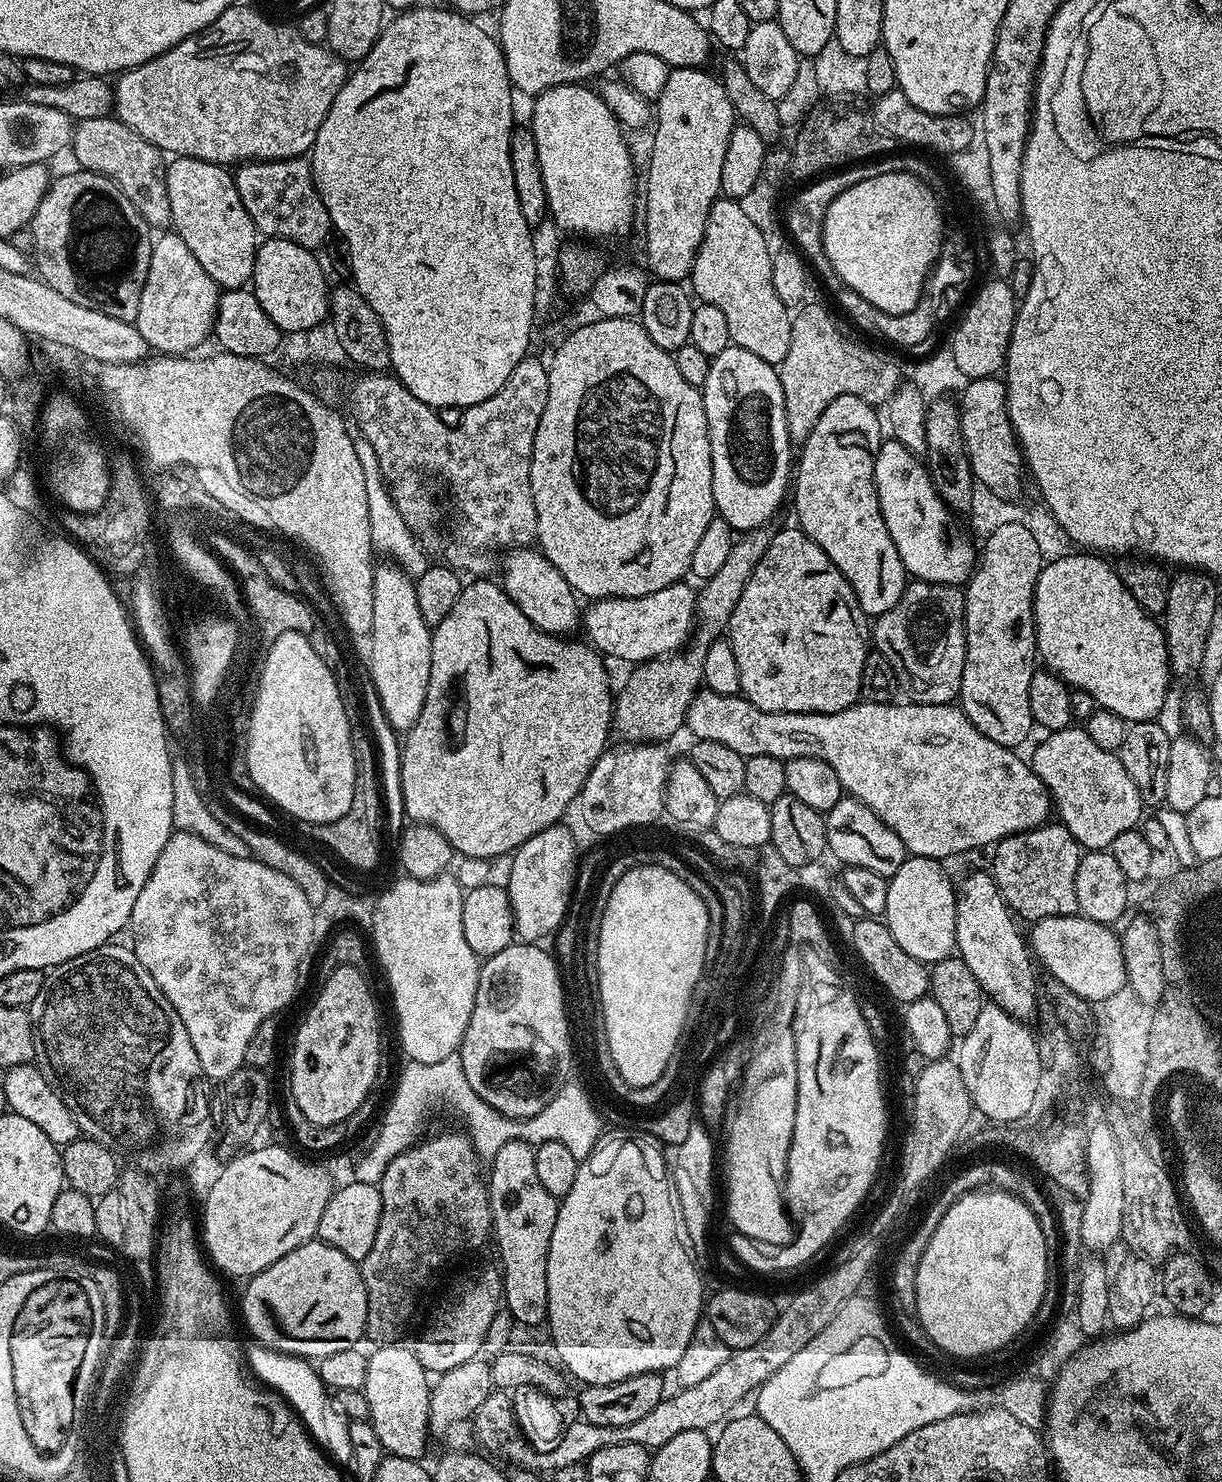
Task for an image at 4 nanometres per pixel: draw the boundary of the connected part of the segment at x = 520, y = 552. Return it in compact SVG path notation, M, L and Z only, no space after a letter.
M535 547L513 548L503 557L504 580L502 587L507 596L544 632L549 632L551 636L567 637L577 627L582 624L582 604L573 590L558 574L558 570L544 556L544 553Z

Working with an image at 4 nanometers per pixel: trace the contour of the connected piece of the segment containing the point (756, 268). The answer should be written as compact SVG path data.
M721 198L714 202L702 246L698 246L692 263L690 288L699 303L722 310L735 347L750 350L750 354L758 354L762 362L773 366L784 361L790 351L790 309L774 290L770 253L763 233L750 222L739 200Z

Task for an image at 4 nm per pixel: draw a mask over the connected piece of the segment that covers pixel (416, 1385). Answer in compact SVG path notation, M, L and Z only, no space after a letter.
M404 1342L381 1344L371 1350L362 1389L370 1406L367 1421L374 1426L374 1434L378 1434L378 1442L382 1442L387 1455L420 1460L430 1441L430 1373Z

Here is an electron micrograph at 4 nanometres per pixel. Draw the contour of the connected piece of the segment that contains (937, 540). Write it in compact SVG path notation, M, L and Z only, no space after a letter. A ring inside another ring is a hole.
M884 440L876 452L874 482L886 530L890 530L890 538L894 538L905 573L935 584L963 585L976 566L978 548L972 545L973 537L960 529L956 521L959 519L952 509L947 508L936 493L927 467L910 450L906 450L906 446Z

